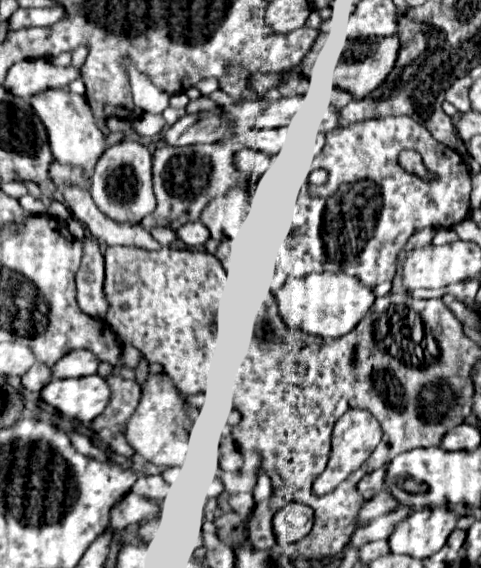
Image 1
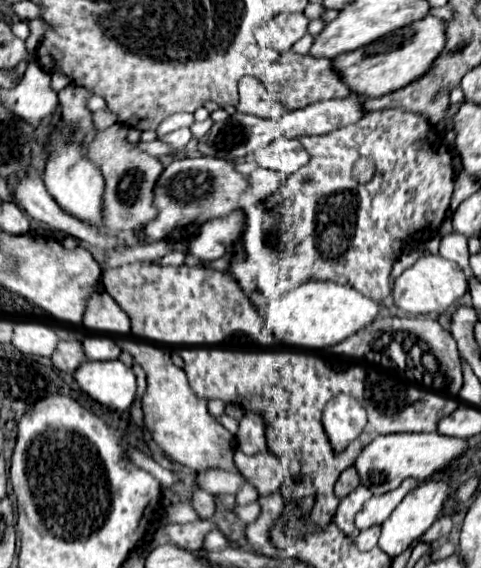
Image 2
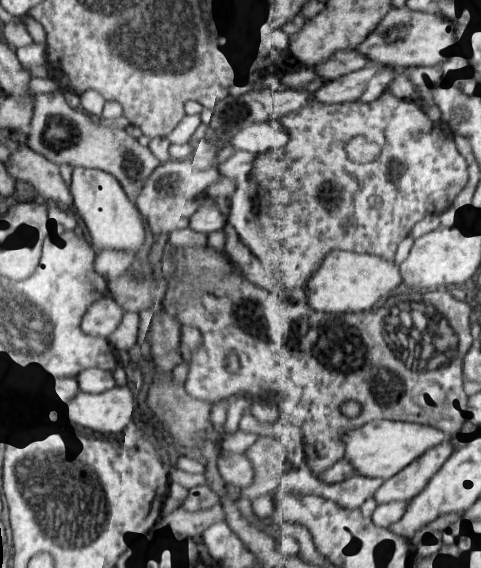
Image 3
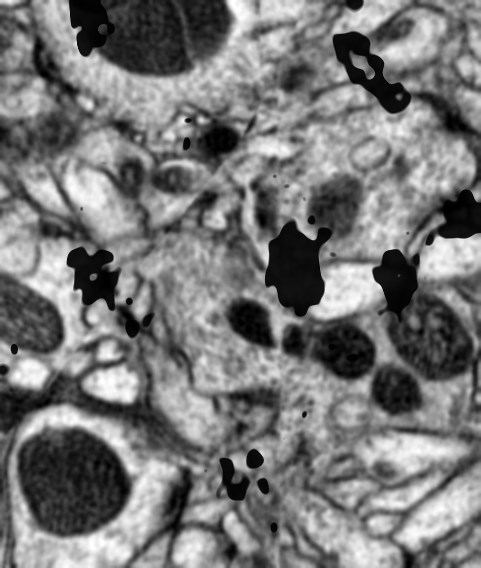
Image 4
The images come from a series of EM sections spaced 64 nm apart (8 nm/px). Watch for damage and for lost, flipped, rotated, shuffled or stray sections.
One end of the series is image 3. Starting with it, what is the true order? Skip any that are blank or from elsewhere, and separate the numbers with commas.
3, 4, 2, 1

